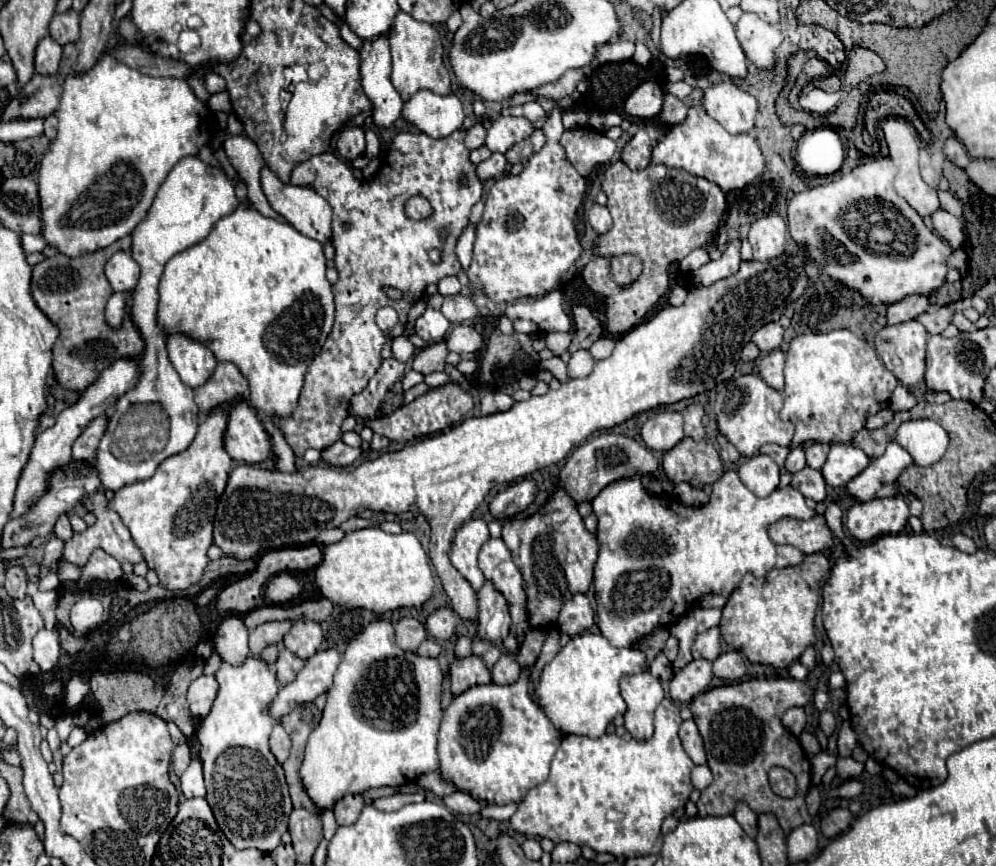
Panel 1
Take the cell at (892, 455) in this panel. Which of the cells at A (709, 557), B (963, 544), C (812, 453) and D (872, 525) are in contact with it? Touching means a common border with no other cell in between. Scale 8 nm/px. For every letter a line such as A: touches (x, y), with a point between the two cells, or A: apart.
A: apart
B: apart
C: apart
D: touches (865, 500)

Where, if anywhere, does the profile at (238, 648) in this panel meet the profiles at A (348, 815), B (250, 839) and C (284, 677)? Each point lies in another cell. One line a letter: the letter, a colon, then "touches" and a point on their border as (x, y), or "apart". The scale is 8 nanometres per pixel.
A: apart
B: touches (233, 664)
C: apart

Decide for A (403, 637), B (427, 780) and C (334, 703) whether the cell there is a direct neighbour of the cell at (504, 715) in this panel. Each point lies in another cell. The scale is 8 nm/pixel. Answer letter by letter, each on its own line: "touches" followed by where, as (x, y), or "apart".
A: apart
B: touches (446, 781)
C: touches (436, 740)

